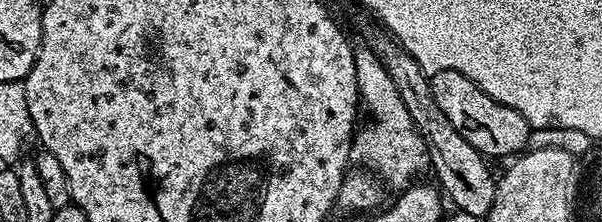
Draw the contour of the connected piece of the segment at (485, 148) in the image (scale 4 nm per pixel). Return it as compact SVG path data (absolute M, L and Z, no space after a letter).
M438 71L431 74L434 103L442 107L446 119L454 123L458 135L466 139L480 153L489 159L508 157L519 154L528 144L530 126L518 111L490 99L486 91L482 91L462 71Z

